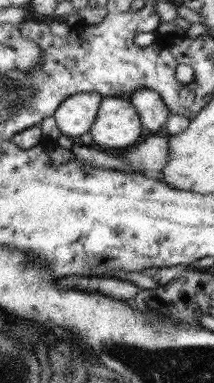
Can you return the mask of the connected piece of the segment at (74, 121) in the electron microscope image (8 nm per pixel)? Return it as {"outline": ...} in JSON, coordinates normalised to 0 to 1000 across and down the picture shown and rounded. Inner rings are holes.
{"outline":[[[463,243],[332,248],[294,269],[276,269],[276,285],[248,300],[266,337],[322,363],[360,368],[388,347],[425,342],[425,326],[444,321],[472,264],[481,253]]]}

